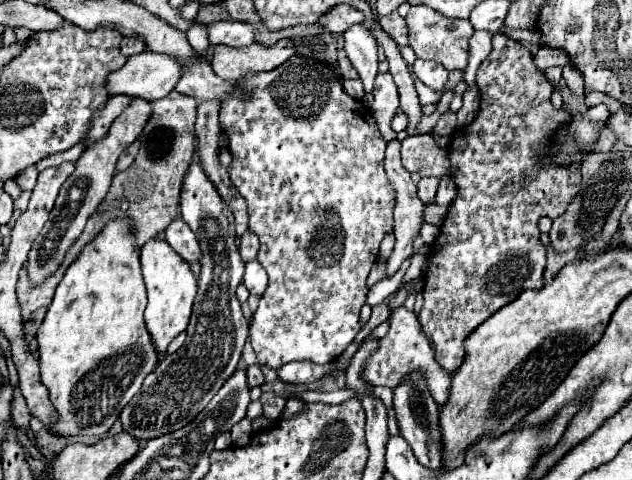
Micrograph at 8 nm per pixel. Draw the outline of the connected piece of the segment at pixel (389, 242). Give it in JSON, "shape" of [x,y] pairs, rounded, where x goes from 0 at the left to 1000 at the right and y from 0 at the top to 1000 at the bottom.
{"shape":[[[611,490],[611,498],[606,498],[598,531],[598,546],[609,548],[614,535],[619,531],[620,519],[625,508],[625,492],[623,490]]]}

